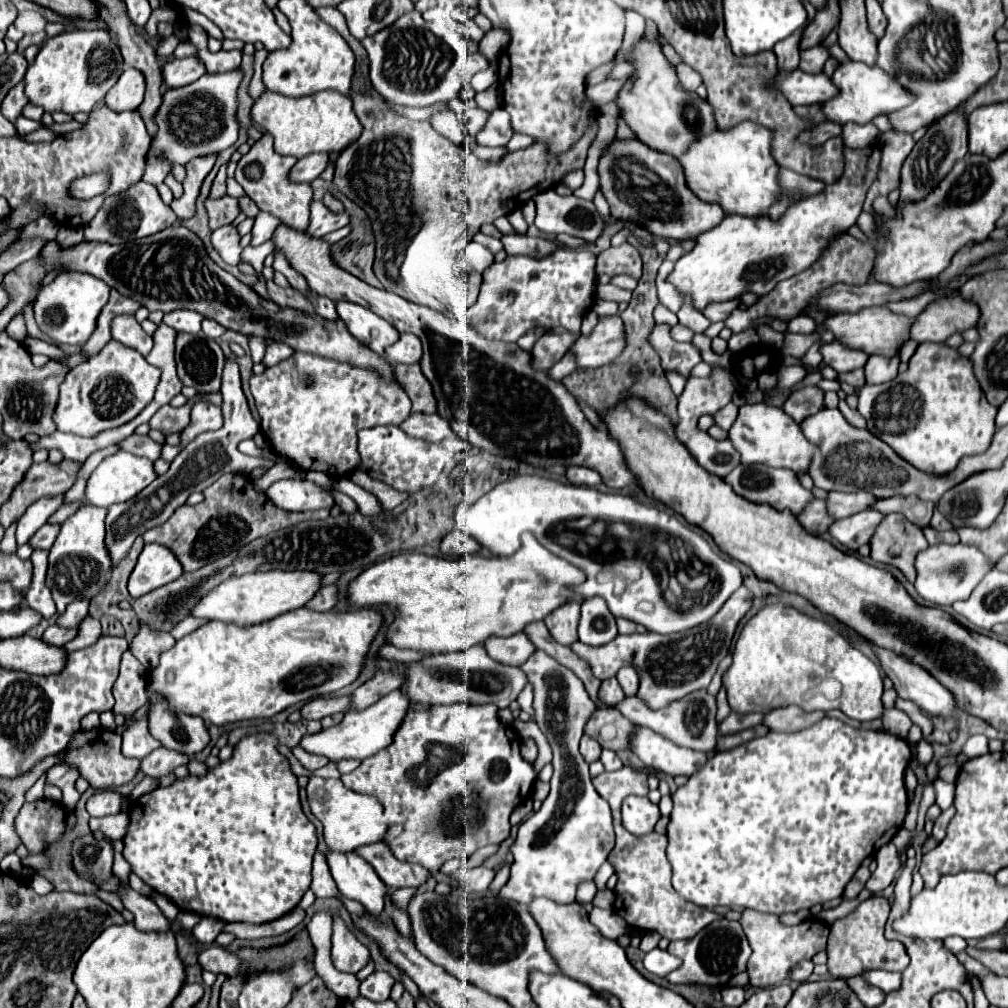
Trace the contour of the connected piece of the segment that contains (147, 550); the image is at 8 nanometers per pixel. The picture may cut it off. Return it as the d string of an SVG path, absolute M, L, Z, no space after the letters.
M145 544L135 570L129 578L131 598L139 598L157 590L183 574L183 568L175 554L161 544Z

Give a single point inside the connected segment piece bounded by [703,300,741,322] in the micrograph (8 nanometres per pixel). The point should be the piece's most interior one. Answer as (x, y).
(718, 311)

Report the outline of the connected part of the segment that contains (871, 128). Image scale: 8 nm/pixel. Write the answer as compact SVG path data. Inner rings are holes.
M847 122L843 126L843 142L845 146L849 148L867 148L869 144L873 144L879 136L879 130L875 124L865 124L865 126L859 126L859 124L853 124L853 122Z

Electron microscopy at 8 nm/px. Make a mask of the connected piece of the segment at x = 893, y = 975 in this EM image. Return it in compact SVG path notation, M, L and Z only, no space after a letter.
M869 970L863 974L867 982L881 988L883 992L897 990L901 986L901 972L885 972L885 970Z

